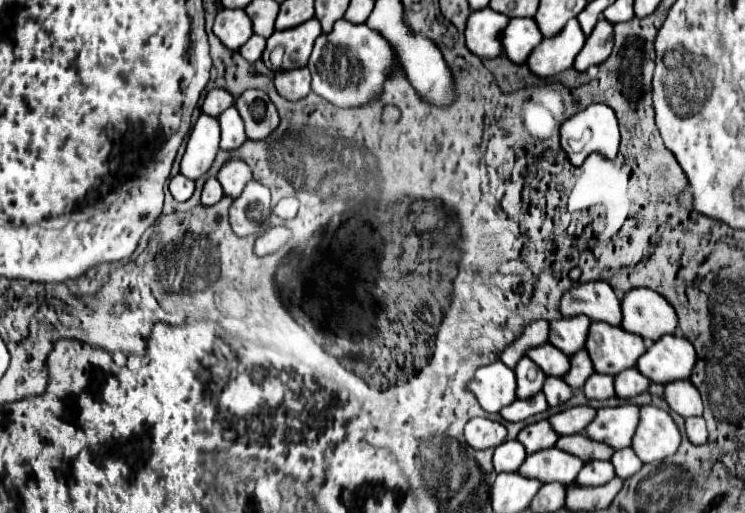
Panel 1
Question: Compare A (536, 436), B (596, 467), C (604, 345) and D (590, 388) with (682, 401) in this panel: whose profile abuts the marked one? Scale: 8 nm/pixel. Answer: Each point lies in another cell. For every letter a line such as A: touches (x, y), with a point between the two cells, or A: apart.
A: apart
B: apart
C: apart
D: apart

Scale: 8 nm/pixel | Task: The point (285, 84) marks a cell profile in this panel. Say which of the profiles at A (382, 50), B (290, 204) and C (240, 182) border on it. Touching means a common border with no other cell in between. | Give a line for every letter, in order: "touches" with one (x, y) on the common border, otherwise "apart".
A: touches (310, 77)
B: apart
C: apart

